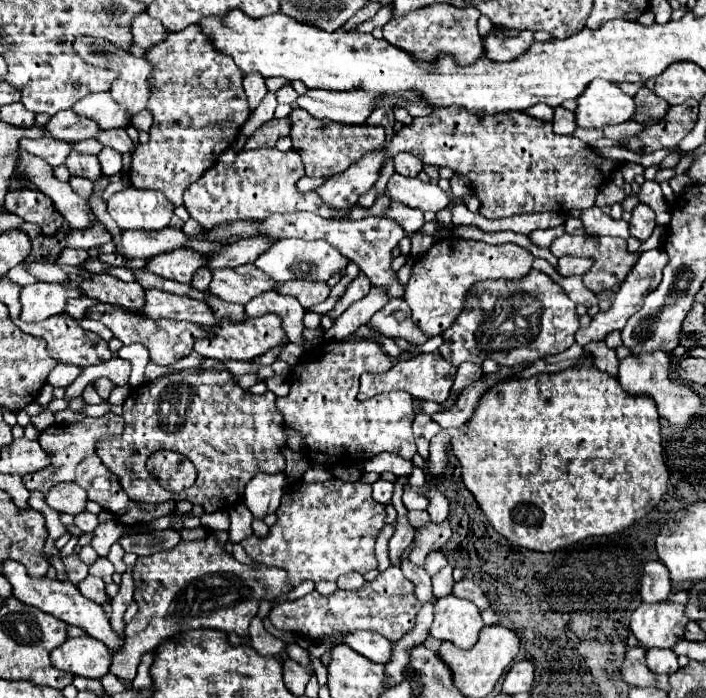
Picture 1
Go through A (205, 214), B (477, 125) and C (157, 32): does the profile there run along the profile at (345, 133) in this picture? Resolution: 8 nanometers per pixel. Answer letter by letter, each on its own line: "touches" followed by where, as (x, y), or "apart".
A: touches (301, 160)
B: touches (356, 161)
C: apart

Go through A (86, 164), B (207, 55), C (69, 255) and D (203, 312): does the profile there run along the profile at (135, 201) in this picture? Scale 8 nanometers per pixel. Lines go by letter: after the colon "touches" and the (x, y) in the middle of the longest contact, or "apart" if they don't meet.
A: apart
B: touches (155, 190)
C: apart
D: apart

